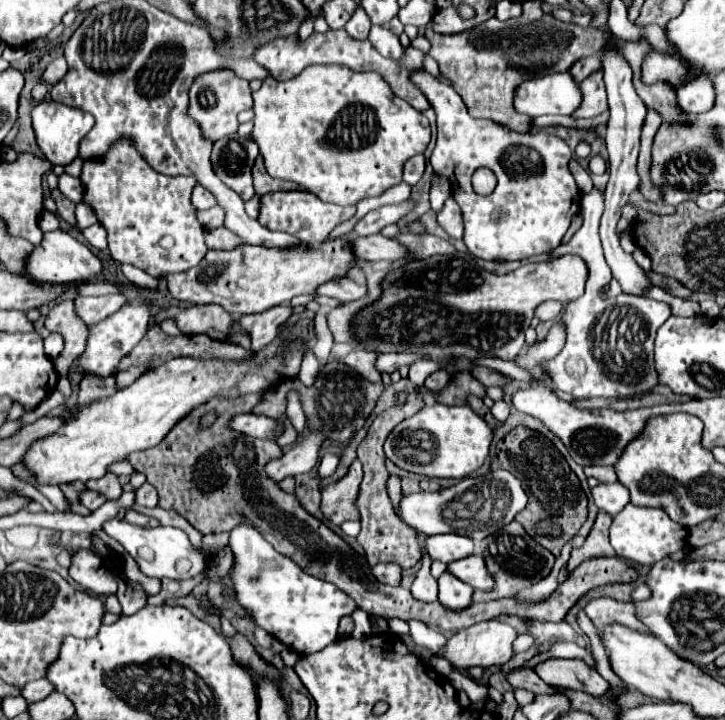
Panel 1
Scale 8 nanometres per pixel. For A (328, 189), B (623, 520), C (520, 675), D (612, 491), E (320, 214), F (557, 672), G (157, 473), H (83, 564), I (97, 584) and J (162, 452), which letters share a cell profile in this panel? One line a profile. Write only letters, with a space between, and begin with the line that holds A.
A
B
C
D
E
F
G J
H I

